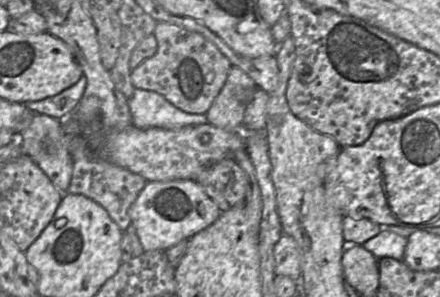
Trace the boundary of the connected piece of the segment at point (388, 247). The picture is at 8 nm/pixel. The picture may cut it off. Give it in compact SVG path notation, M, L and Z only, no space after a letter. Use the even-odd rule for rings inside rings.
M381 226L382 230L362 246L371 252L377 259L384 257L402 261L408 237L414 230L401 226Z

